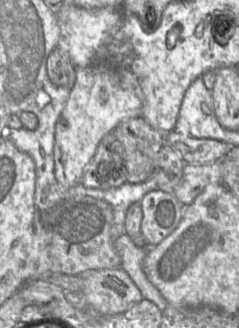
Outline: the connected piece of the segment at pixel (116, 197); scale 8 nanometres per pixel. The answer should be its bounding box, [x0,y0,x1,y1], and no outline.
[65,179,157,240]

